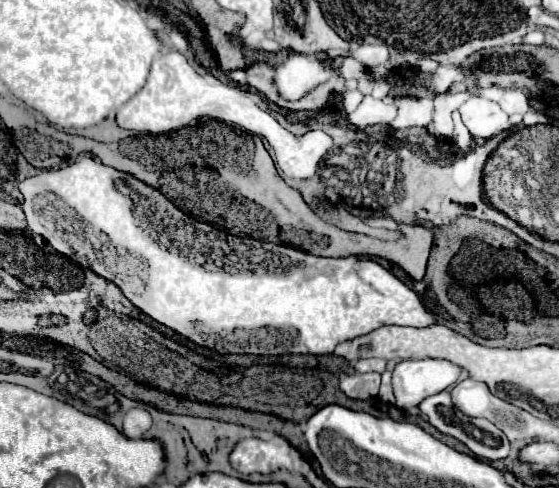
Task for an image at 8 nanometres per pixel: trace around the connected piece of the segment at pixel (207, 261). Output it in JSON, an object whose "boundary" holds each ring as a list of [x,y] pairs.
{"boundary":[[[80,156],[78,162],[66,166],[66,168],[58,168],[58,170],[40,170],[38,174],[18,182],[18,190],[24,196],[22,200],[22,210],[26,216],[26,224],[32,232],[44,236],[48,240],[48,244],[68,256],[70,260],[78,262],[84,268],[90,268],[92,272],[96,272],[98,276],[114,282],[124,296],[144,314],[148,314],[150,318],[154,318],[156,322],[176,330],[178,334],[186,336],[188,340],[210,348],[218,354],[266,354],[266,356],[280,356],[280,354],[332,354],[332,350],[336,348],[336,344],[348,340],[348,338],[358,338],[360,334],[368,334],[372,330],[376,330],[376,326],[384,326],[384,324],[398,324],[398,326],[430,326],[434,322],[432,314],[428,314],[418,298],[418,294],[408,288],[402,280],[398,280],[394,274],[390,274],[388,270],[384,270],[378,262],[368,260],[368,258],[356,258],[356,256],[348,256],[348,258],[320,258],[290,246],[282,246],[282,244],[272,244],[272,242],[262,242],[262,240],[254,240],[254,238],[246,238],[246,236],[232,236],[226,230],[214,228],[206,222],[198,222],[196,218],[184,214],[182,210],[178,210],[160,190],[148,186],[146,182],[138,180],[136,176],[128,174],[128,172],[120,172],[116,168],[110,168],[90,156]]]}

